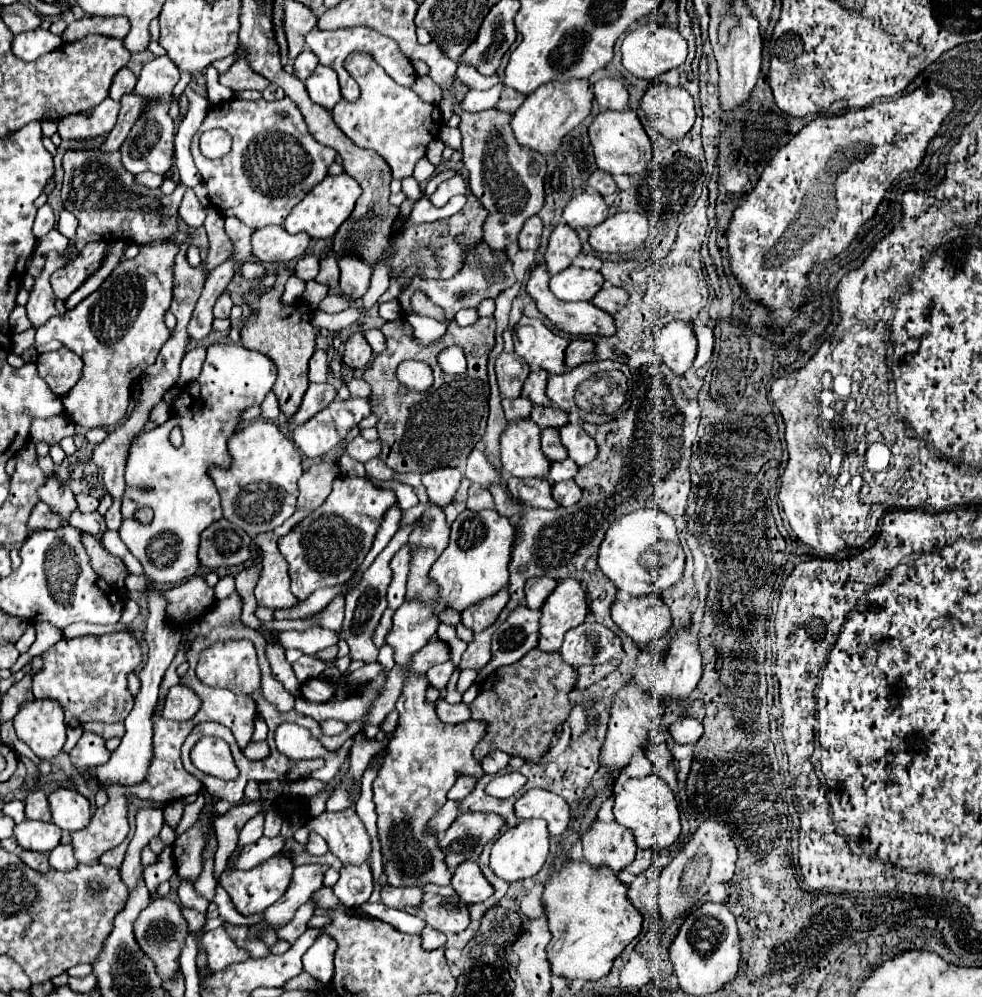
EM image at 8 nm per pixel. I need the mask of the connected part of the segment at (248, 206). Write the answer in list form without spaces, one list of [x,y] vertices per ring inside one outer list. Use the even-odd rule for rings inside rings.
[[[232,98],[228,102],[212,104],[202,126],[198,128],[198,132],[192,138],[190,150],[192,150],[198,172],[202,174],[202,184],[208,188],[210,204],[214,208],[218,208],[222,212],[222,216],[234,216],[242,224],[246,224],[254,230],[270,226],[270,224],[284,224],[284,220],[292,212],[292,208],[304,198],[306,192],[310,192],[312,186],[316,186],[328,174],[328,166],[338,156],[338,152],[334,148],[324,146],[312,138],[298,106],[290,98],[282,98],[276,102],[266,102],[264,98],[260,98],[256,102]],[[210,128],[222,128],[232,136],[232,150],[228,152],[228,156],[218,158],[218,160],[200,158],[202,152],[198,148],[198,140],[200,140],[202,132],[206,132]]]

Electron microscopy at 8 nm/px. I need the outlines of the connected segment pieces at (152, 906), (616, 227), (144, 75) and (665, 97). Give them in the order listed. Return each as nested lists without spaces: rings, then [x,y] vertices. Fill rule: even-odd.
[[[154,898],[134,922],[136,942],[140,944],[142,952],[154,962],[154,968],[162,980],[174,980],[178,976],[180,970],[178,958],[186,944],[186,934],[188,934],[186,920],[182,918],[178,904],[174,904],[170,898]]]
[[[620,212],[590,230],[590,246],[596,252],[622,254],[636,250],[648,236],[648,218],[638,212]]]
[[[168,56],[152,58],[150,62],[144,64],[134,92],[146,98],[166,98],[166,94],[170,94],[178,80],[180,70]]]
[[[650,86],[640,100],[640,108],[664,138],[682,138],[694,126],[694,100],[680,86]]]

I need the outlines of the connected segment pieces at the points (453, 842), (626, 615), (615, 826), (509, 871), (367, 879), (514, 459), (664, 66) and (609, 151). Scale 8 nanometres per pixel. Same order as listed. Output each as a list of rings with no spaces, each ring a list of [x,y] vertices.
[[[460,814],[438,840],[440,850],[446,854],[444,862],[450,870],[466,860],[478,860],[482,848],[500,834],[504,826],[498,814]]]
[[[618,590],[610,610],[616,626],[628,634],[638,648],[646,648],[650,640],[662,638],[672,624],[670,610],[658,594],[628,598],[626,592]]]
[[[596,818],[580,836],[580,842],[584,846],[584,858],[592,866],[606,864],[614,872],[628,866],[638,850],[634,834],[616,820],[602,822]]]
[[[520,820],[518,826],[514,828],[506,828],[498,840],[492,846],[490,852],[490,870],[506,880],[506,882],[514,882],[514,880],[524,880],[528,876],[536,876],[538,870],[544,866],[546,856],[548,856],[548,830],[546,830],[546,822],[542,820]]]
[[[364,862],[360,866],[346,864],[340,870],[340,880],[332,888],[334,896],[350,908],[358,908],[360,904],[368,902],[372,890],[374,890],[374,880],[372,880],[372,870],[370,864]]]
[[[530,418],[508,422],[500,436],[502,470],[518,478],[546,476],[550,462],[540,450],[540,428]]]
[[[640,26],[634,32],[630,32],[622,42],[622,66],[636,78],[654,80],[672,68],[680,68],[686,62],[686,56],[688,56],[686,40],[680,36],[678,30],[668,26],[656,26],[656,28]]]
[[[622,110],[622,112],[600,112],[592,124],[588,126],[588,136],[594,148],[594,158],[600,170],[608,174],[640,174],[646,170],[646,164],[652,158],[652,146],[650,140],[636,116],[634,110]]]

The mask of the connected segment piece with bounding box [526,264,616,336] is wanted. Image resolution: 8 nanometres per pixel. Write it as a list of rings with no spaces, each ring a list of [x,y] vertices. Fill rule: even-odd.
[[[540,264],[536,266],[532,272],[530,272],[530,280],[528,280],[528,286],[526,286],[528,294],[536,300],[536,306],[538,310],[550,318],[550,322],[562,330],[562,332],[568,332],[568,334],[574,334],[574,336],[614,336],[616,334],[616,326],[614,326],[614,318],[610,314],[606,314],[604,310],[596,308],[592,302],[562,302],[558,298],[554,298],[554,294],[550,292],[548,288],[548,272],[546,272],[546,266]]]

